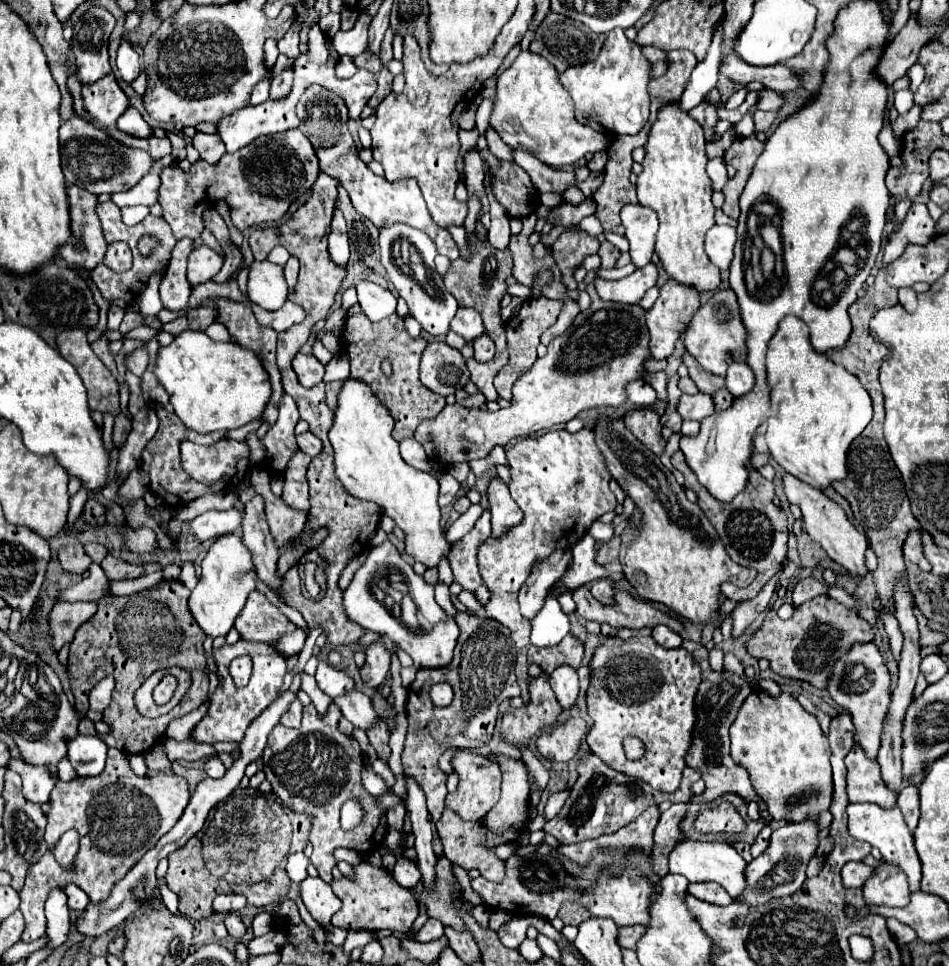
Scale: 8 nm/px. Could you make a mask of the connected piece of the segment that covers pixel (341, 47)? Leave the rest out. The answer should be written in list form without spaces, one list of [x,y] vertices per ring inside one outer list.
[[[360,13],[354,25],[354,29],[350,31],[338,31],[334,37],[330,37],[330,43],[334,45],[338,55],[362,55],[366,49],[366,41],[368,41],[368,25],[372,21],[373,16]]]

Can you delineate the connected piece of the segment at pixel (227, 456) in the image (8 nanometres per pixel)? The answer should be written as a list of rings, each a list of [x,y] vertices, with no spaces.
[[[222,439],[210,447],[194,445],[190,441],[180,444],[181,466],[192,479],[200,483],[216,483],[220,477],[236,475],[236,461],[248,457],[250,449],[246,443]]]

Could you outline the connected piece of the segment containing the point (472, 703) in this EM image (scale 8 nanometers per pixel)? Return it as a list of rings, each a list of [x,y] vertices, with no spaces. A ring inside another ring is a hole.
[[[458,611],[454,619],[460,627],[460,637],[450,667],[418,669],[414,683],[408,687],[408,703],[406,703],[408,733],[404,741],[402,765],[404,765],[404,773],[412,775],[418,781],[418,785],[424,789],[432,823],[438,823],[444,811],[444,797],[448,793],[444,785],[446,781],[438,767],[438,757],[450,747],[478,749],[486,745],[492,739],[498,705],[504,699],[512,699],[520,695],[520,687],[516,683],[516,675],[512,667],[512,657],[516,655],[516,649],[510,639],[510,631],[504,631],[504,627],[494,619],[486,619],[486,617],[482,619],[468,611]],[[440,681],[450,683],[454,689],[454,701],[448,707],[432,705],[428,695],[430,687]]]

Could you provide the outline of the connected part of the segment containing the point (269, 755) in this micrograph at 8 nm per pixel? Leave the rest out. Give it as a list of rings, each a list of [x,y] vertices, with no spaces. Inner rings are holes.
[[[332,703],[324,715],[320,715],[314,705],[308,705],[304,707],[302,725],[298,729],[290,729],[282,725],[274,727],[262,755],[264,773],[266,779],[272,783],[274,795],[278,795],[282,803],[286,803],[290,809],[308,813],[312,817],[310,843],[314,845],[314,853],[310,857],[310,863],[318,869],[320,879],[324,879],[326,883],[332,881],[334,849],[348,847],[366,853],[378,847],[380,829],[384,831],[388,829],[386,813],[374,805],[372,795],[362,787],[360,771],[364,761],[362,761],[360,745],[352,737],[340,733],[338,729],[340,719],[342,713]],[[348,799],[360,801],[364,809],[364,819],[360,821],[358,827],[344,833],[344,829],[340,827],[340,807]]]

